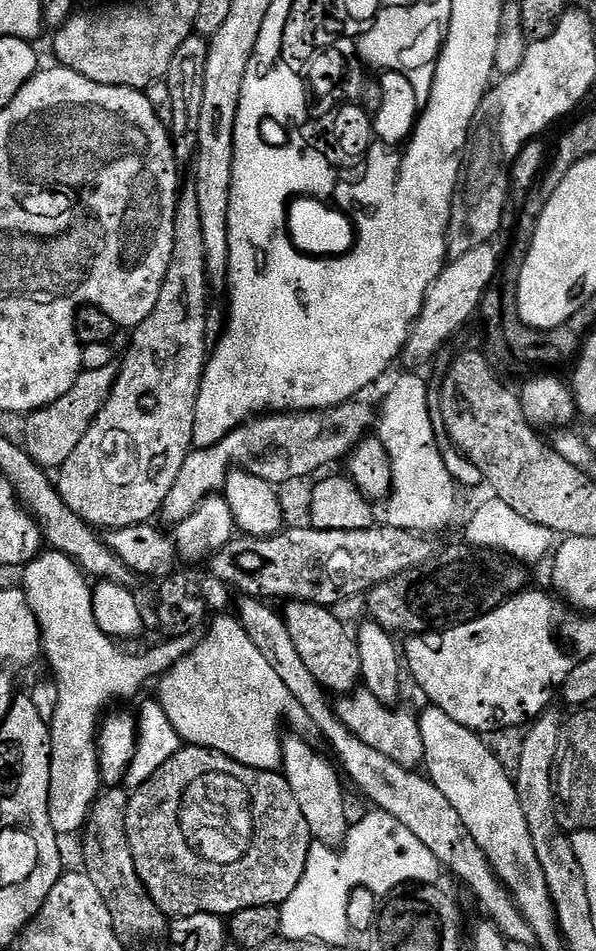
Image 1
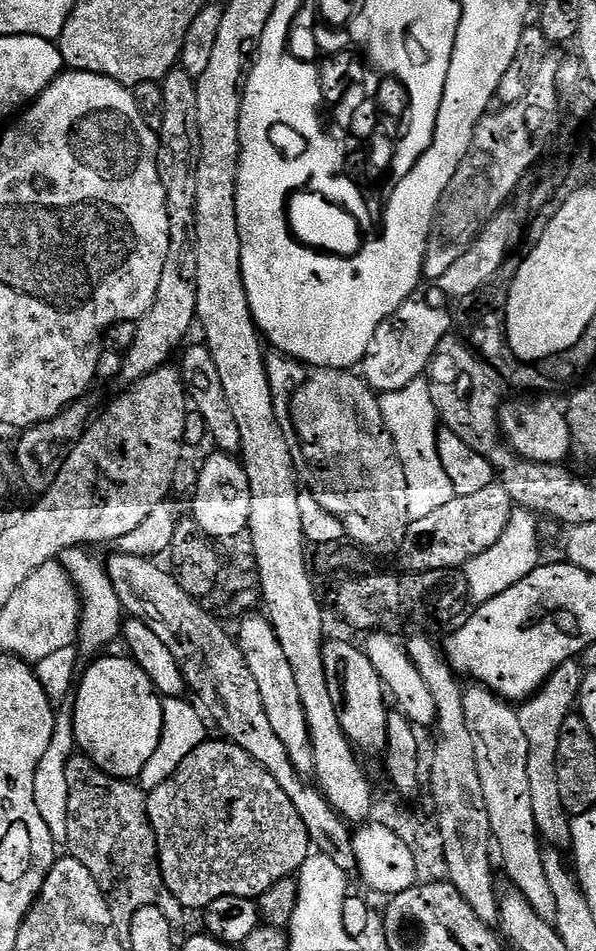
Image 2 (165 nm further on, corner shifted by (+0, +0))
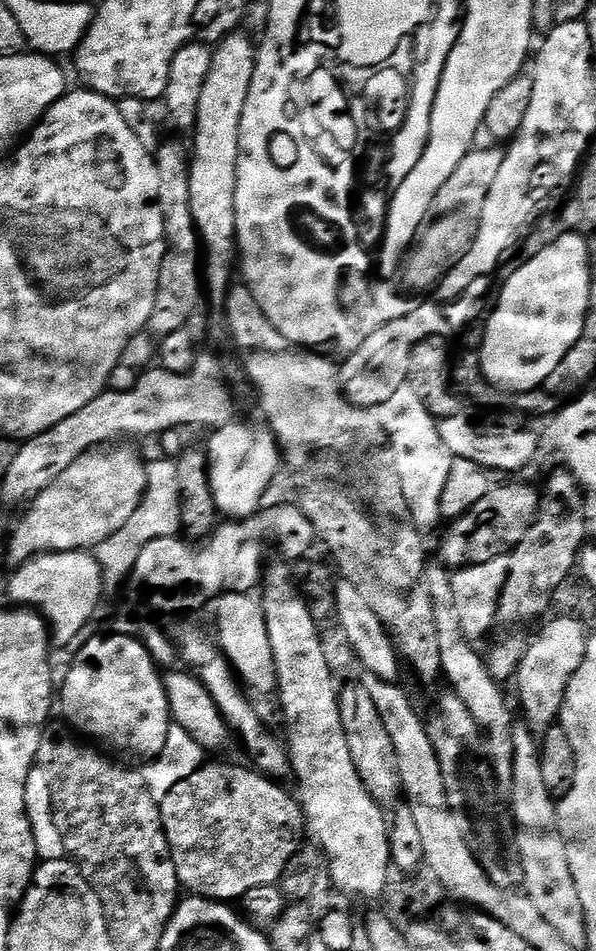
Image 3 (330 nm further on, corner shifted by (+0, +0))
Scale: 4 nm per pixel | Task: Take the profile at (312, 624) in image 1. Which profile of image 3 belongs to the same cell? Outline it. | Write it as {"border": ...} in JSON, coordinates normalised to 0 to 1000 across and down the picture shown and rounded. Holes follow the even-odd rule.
{"border":[[[607,717],[584,719],[569,725],[570,754],[581,772],[581,784],[587,784],[587,797],[594,797],[594,805],[601,810],[601,818],[607,818],[607,826],[628,838],[633,845],[653,848],[673,840],[678,828],[668,814],[668,797],[661,793],[661,780],[654,780],[654,772],[648,772],[648,763],[641,763],[641,751],[634,751],[634,742],[628,742],[628,734],[614,727]]]}

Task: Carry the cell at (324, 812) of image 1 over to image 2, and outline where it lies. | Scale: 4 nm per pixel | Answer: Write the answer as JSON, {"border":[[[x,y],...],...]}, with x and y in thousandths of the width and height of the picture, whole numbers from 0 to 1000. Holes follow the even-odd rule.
{"border":[[[424,644],[408,649],[401,654],[403,662],[396,665],[396,674],[414,694],[414,700],[426,710],[438,727],[446,753],[460,772],[466,772],[488,800],[508,816],[522,815],[530,809],[530,797],[525,791],[523,773],[518,759],[500,727],[500,717],[493,712],[493,705],[475,687],[473,677],[466,674],[465,665],[445,647]],[[436,646],[436,647],[435,647]]]}

